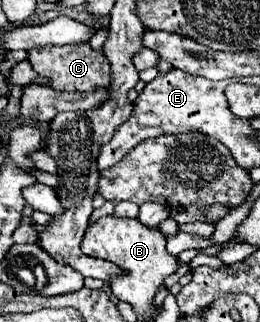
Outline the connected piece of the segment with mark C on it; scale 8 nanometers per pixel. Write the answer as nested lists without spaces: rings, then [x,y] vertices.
[[[88,42],[78,44],[64,44],[64,46],[42,46],[36,50],[28,50],[28,62],[32,68],[44,76],[50,78],[50,88],[56,92],[88,92],[94,90],[94,86],[108,86],[110,76],[110,62],[104,54],[104,50],[94,50]]]

